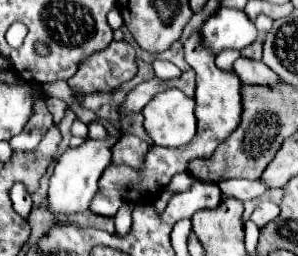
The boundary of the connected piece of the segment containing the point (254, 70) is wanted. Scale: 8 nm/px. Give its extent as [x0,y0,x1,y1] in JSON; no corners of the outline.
[232,56,280,84]

